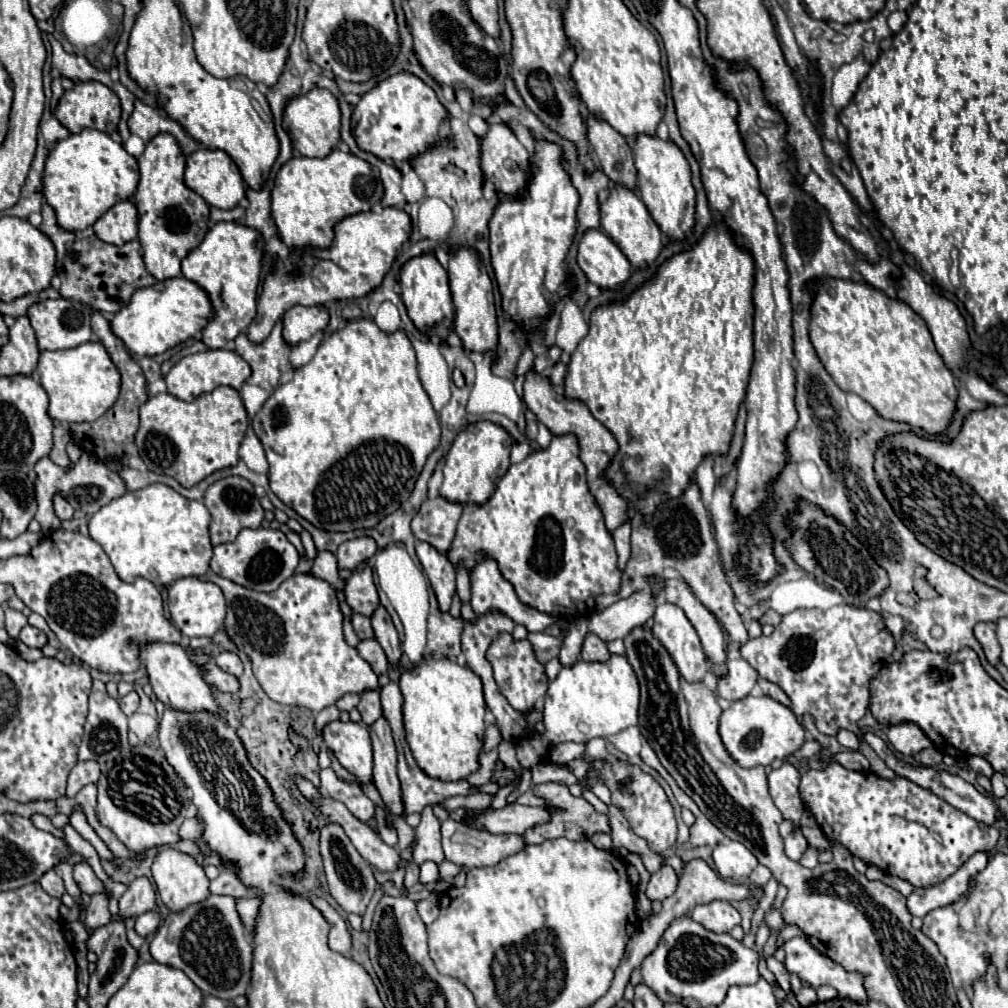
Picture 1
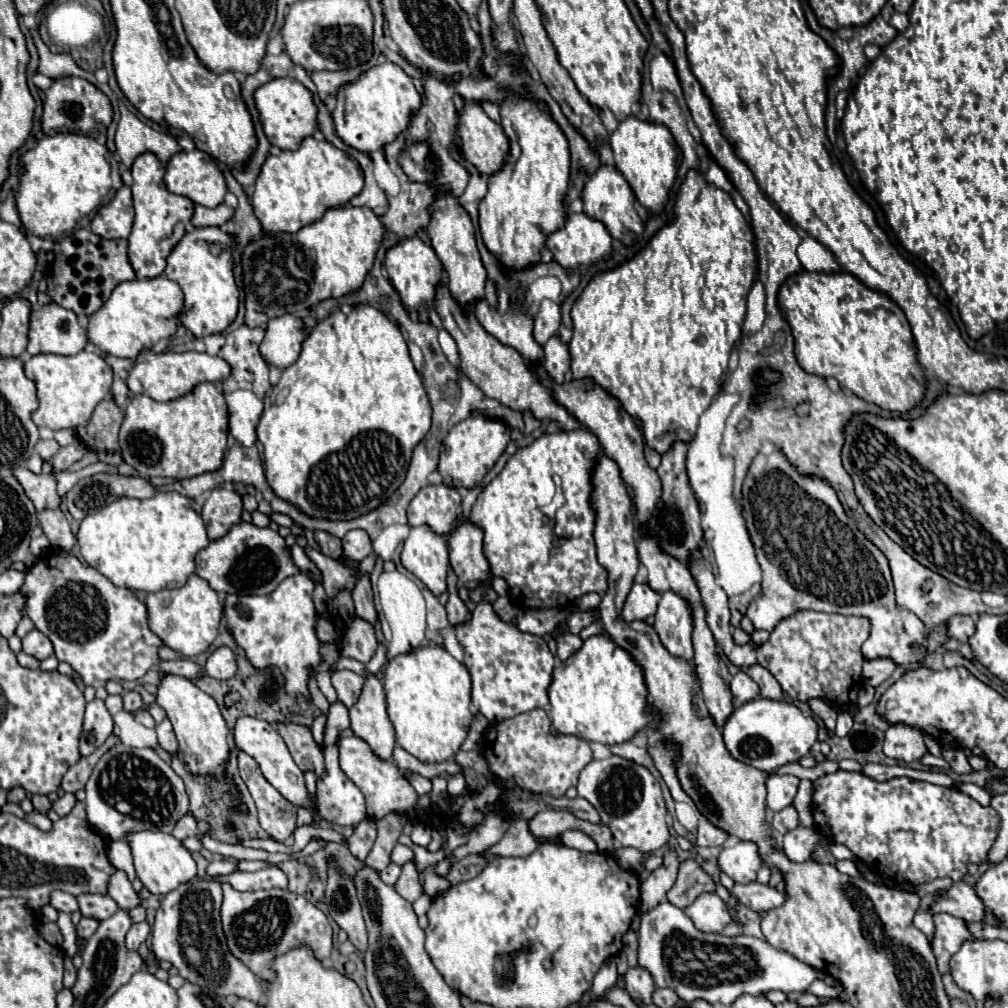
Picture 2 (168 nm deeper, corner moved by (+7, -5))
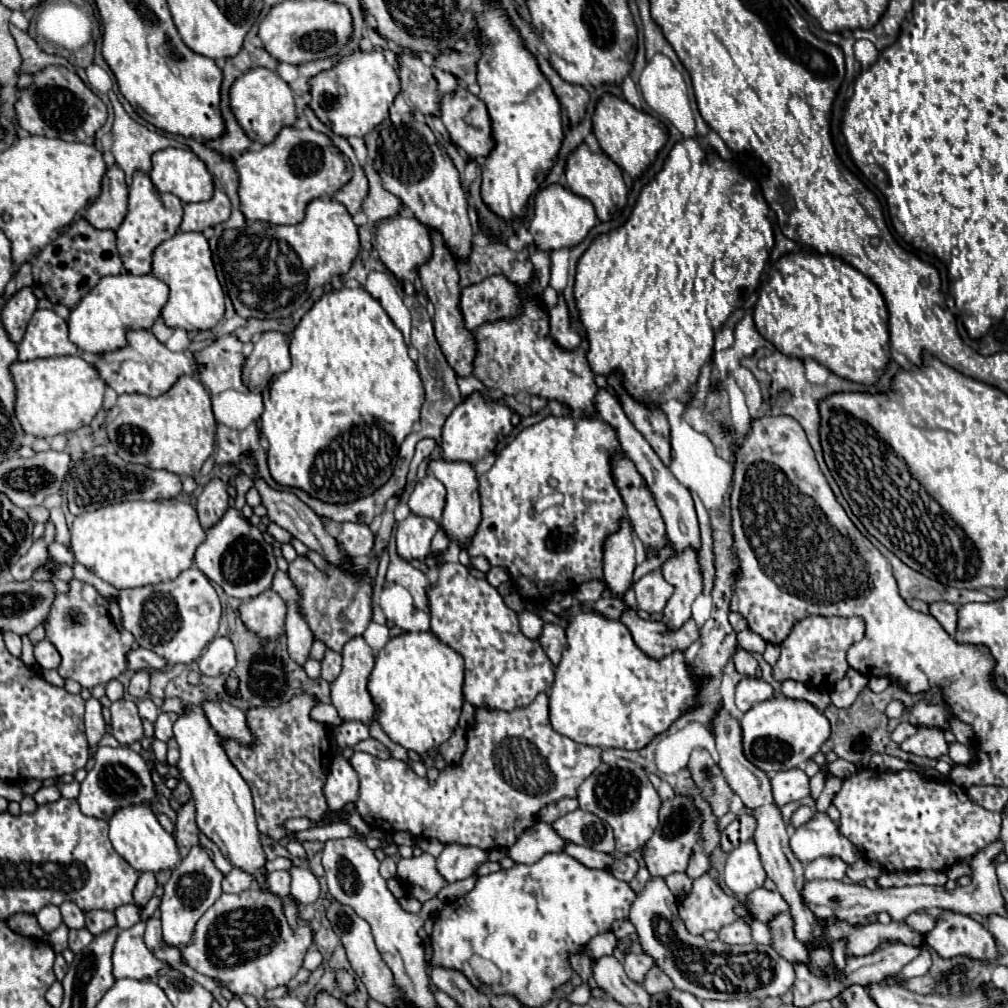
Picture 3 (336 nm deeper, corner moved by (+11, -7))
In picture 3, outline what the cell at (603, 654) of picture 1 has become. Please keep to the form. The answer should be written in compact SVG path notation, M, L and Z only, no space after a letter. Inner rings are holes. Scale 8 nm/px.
M544 623L544 629L538 637L544 653L548 655L550 663L552 665L558 665L560 663L560 655L562 655L562 649L566 645L566 633L564 633L564 627L556 625L556 623Z

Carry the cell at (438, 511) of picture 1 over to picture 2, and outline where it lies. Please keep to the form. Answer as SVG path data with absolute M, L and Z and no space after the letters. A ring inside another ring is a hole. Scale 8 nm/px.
M428 485L418 491L408 507L408 525L428 525L436 535L448 535L460 513L460 495L444 485Z

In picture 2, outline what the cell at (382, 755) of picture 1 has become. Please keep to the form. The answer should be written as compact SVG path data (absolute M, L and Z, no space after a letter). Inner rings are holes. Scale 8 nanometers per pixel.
M376 675L366 677L360 699L354 707L350 707L350 723L350 729L372 747L376 757L392 761L392 751L396 745L394 727L388 719L382 683Z

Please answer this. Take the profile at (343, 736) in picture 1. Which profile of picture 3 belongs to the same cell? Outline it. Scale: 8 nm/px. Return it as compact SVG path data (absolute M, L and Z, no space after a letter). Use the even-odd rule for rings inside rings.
M540 693L536 697L536 701L532 701L532 705L526 705L524 709L514 709L512 713L504 713L504 711L496 711L496 709L474 709L474 725L468 729L468 737L466 737L466 751L464 755L460 757L460 761L456 765L448 765L440 771L436 783L430 783L426 777L418 777L410 765L406 765L404 761L398 761L394 757L390 759L378 759L378 757L372 757L368 753L362 753L362 751L356 751L350 759L350 765L356 769L358 777L360 777L360 791L358 791L358 799L356 799L356 805L358 805L358 813L362 815L362 819L372 827L372 829L380 829L388 835L396 833L396 831L410 831L414 837L418 839L436 839L440 843L460 843L460 845L472 845L472 847L478 847L482 851L492 851L496 847L512 847L516 843L516 839L520 837L520 833L528 827L532 827L536 821L538 821L538 813L542 807L550 805L550 803L556 803L564 797L572 797L576 799L576 791L578 787L584 783L586 777L590 777L602 763L600 759L600 753L602 749L598 747L588 747L588 745L580 745L560 733L556 733L550 725L550 719L548 719L548 695L546 693Z

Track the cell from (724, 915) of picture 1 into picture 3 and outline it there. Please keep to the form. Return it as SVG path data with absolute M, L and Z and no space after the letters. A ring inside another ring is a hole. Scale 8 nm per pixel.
M704 873L702 877L692 881L692 891L678 901L678 913L680 913L680 919L684 921L688 933L702 935L706 929L720 931L724 925L734 923L738 919L738 915L734 913L736 905L738 905L738 899L734 895L724 893L724 889L718 885L718 881L710 873Z

